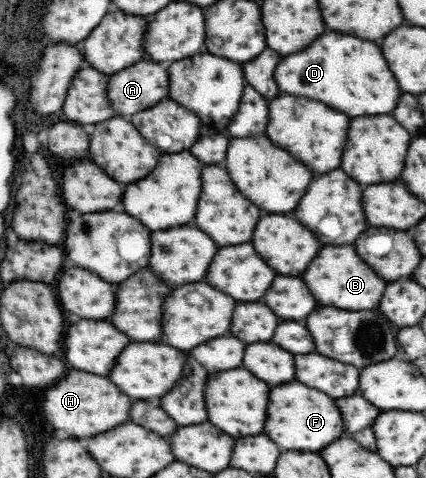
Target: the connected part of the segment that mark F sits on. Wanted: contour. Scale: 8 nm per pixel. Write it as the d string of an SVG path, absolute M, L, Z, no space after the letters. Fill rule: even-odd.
M292 381L286 385L278 385L270 391L268 419L264 425L264 433L272 441L276 441L280 449L320 451L322 447L332 443L336 437L344 435L344 427L342 427L342 419L332 397Z

